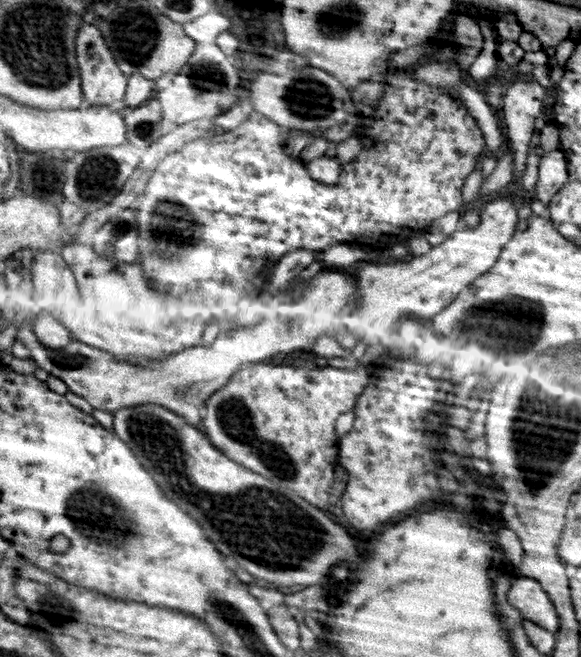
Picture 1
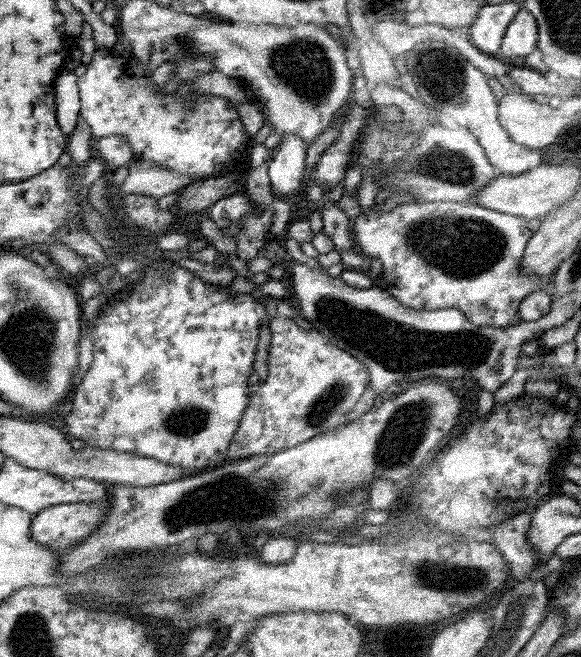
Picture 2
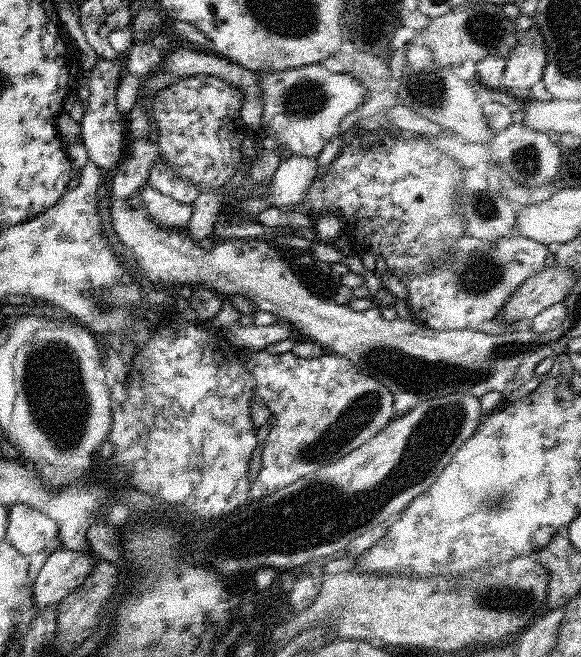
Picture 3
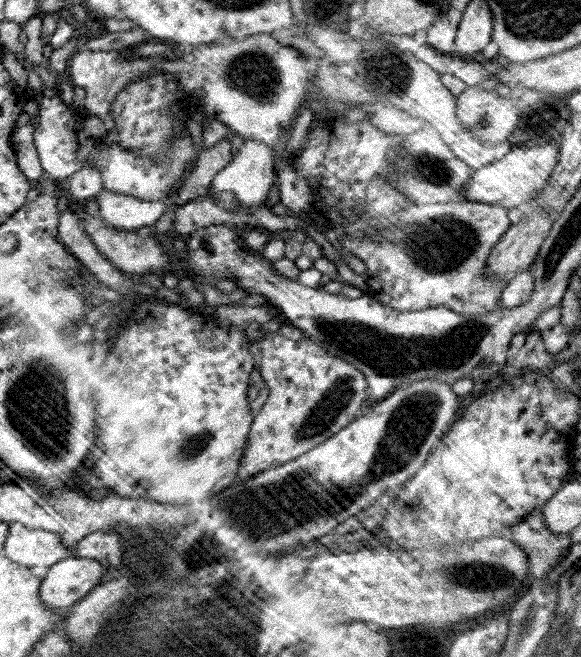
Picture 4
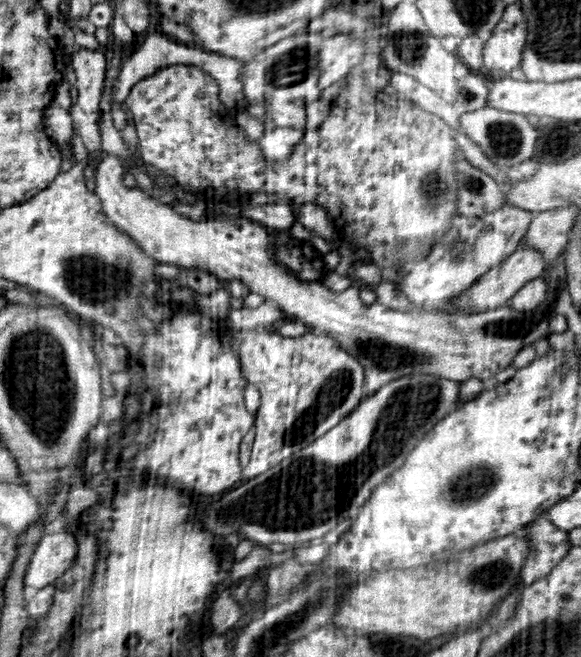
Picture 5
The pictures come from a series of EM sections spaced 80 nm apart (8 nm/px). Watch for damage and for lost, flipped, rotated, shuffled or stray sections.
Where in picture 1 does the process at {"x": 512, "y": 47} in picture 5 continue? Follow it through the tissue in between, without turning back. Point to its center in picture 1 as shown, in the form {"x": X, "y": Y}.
{"x": 101, "y": 82}

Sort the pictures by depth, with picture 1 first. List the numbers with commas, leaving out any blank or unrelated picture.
1, 5, 3, 4, 2

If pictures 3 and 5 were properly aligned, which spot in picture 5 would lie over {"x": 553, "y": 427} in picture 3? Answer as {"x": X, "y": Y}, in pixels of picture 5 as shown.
{"x": 534, "y": 419}

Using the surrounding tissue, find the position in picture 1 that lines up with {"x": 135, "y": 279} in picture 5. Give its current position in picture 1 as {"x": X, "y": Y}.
{"x": 472, "y": 326}

